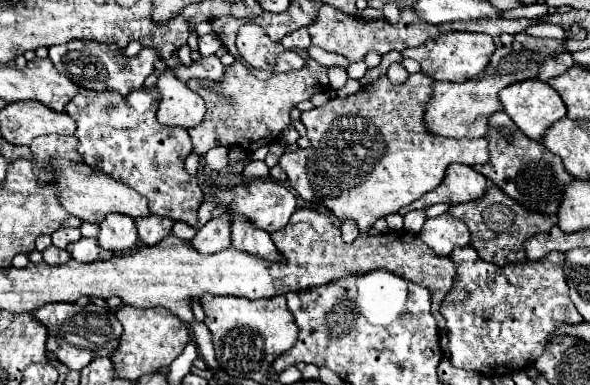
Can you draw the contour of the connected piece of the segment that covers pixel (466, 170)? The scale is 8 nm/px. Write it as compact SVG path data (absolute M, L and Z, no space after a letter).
M451 164L447 168L445 180L419 200L411 202L409 206L398 211L401 216L411 212L411 210L423 210L433 204L461 204L461 202L471 202L477 200L485 194L487 190L487 178L479 172L475 172L471 166L465 164Z

